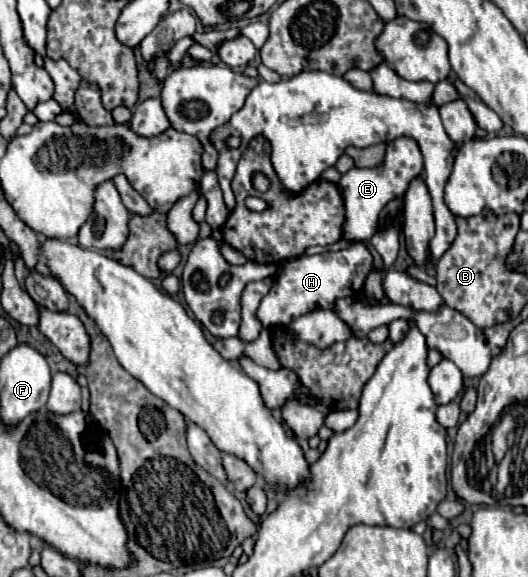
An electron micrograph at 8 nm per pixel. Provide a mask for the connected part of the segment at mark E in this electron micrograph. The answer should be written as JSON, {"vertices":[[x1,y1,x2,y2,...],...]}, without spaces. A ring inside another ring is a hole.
{"vertices":[[399,137,387,143,387,153,381,165,373,169,359,169,359,167,349,169,339,181,339,189,345,201,343,239,345,241,369,241,377,233,381,209,389,201,401,199,407,193,409,183,417,179,421,173,423,173,423,157,421,157,417,143,409,137]]}

